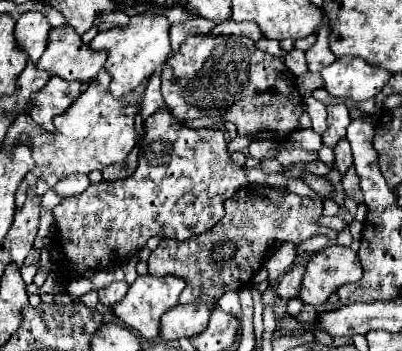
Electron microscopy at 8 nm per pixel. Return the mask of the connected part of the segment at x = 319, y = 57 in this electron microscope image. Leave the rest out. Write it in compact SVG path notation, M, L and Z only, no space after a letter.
M325 22L325 24L321 26L321 32L317 34L317 42L305 52L309 72L319 72L321 68L325 68L325 66L329 66L331 62L335 62L335 56L331 54L331 48L327 46L327 32L329 32L329 26L327 26L327 22Z

